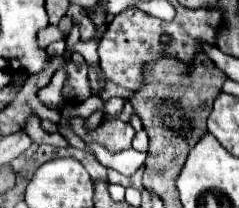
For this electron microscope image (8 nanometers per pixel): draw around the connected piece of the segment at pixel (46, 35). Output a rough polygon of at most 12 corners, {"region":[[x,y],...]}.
{"region":[[48,26],[38,36],[38,44],[47,48],[60,36],[58,26]]}

